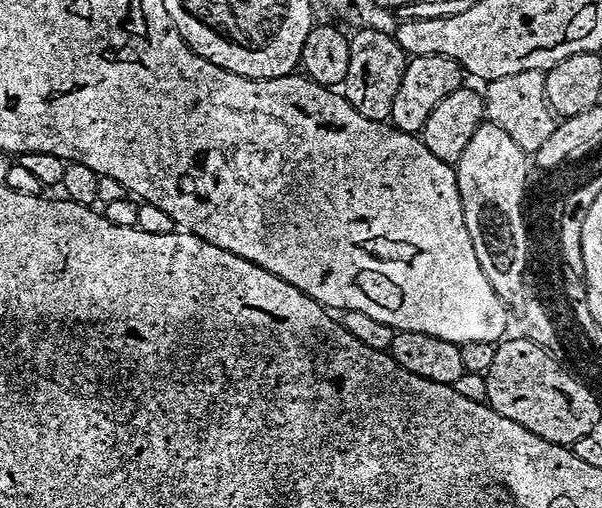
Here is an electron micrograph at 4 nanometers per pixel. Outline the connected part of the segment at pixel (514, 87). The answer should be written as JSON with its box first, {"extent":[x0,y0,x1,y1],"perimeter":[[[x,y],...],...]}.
{"extent":[482,71,558,153],"perimeter":[[[542,71],[516,73],[514,77],[491,80],[485,86],[488,88],[483,88],[482,91],[487,118],[494,125],[498,125],[498,129],[506,129],[506,133],[510,133],[510,138],[529,153],[542,149],[546,137],[554,133],[558,122],[557,116],[548,106],[544,76],[545,72]]]}

